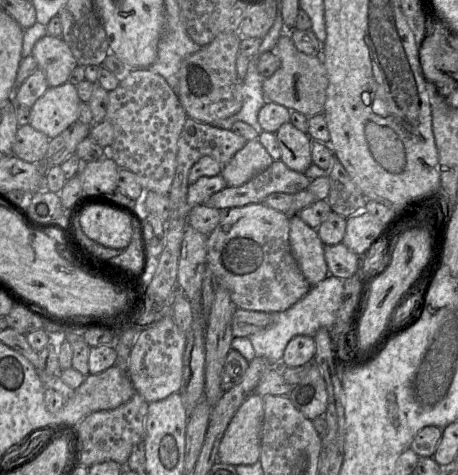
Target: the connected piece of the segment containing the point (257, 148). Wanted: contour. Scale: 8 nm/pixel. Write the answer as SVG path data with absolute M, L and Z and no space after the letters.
M250 140L222 167L220 175L227 187L241 186L266 170L273 161L259 140Z

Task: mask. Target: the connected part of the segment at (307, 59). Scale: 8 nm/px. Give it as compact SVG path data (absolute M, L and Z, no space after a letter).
M285 32L271 51L280 59L280 67L269 78L263 81L262 89L267 102L273 102L295 110L307 117L323 113L328 75L321 56L308 56L294 45L289 32Z

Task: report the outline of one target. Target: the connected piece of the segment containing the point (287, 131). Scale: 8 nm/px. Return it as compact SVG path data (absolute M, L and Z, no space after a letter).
M290 121L275 132L281 151L282 162L291 170L305 173L313 163L311 157L312 139L308 133L298 130Z

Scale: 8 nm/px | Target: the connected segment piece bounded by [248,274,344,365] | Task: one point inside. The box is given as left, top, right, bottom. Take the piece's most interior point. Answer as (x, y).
(318, 308)

